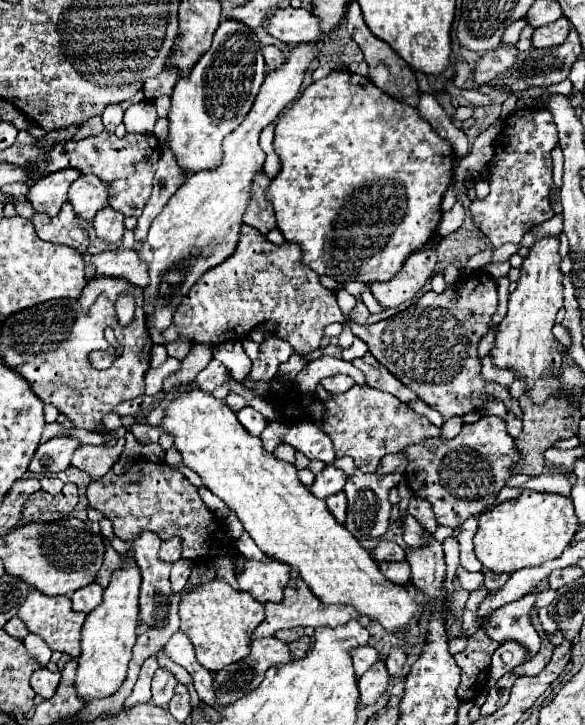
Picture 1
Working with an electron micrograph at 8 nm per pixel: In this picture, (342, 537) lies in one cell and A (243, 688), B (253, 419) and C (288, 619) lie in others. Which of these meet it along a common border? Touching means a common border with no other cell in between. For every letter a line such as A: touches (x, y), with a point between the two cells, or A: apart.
A: apart
B: touches (245, 427)
C: touches (324, 602)

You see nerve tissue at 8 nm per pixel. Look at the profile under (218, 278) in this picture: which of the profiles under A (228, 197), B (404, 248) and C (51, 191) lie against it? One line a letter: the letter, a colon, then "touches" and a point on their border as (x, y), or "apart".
A: touches (207, 270)
B: touches (300, 257)
C: apart

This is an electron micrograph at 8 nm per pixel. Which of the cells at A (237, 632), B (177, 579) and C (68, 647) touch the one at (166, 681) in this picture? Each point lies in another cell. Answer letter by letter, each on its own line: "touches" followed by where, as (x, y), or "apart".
A: apart
B: apart
C: apart

